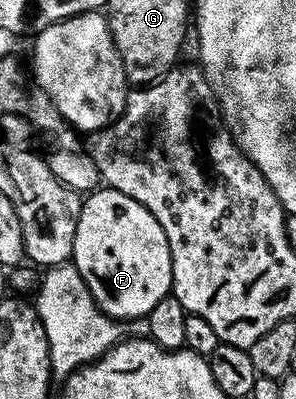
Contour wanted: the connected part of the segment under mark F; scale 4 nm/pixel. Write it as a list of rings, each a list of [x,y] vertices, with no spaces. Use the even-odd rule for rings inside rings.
[[[104,185],[80,204],[70,262],[78,269],[102,314],[121,321],[143,320],[150,313],[148,307],[142,309],[142,305],[150,301],[150,291],[144,281],[152,271],[160,271],[160,261],[156,269],[152,267],[152,259],[160,253],[162,245],[168,245],[166,233],[162,233],[162,225],[154,221],[152,214],[138,205],[138,201],[126,197],[126,193],[118,193],[113,187]]]

